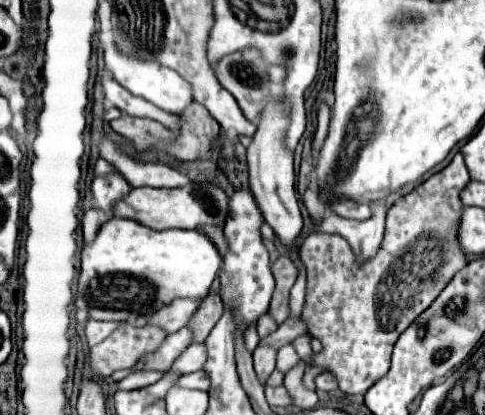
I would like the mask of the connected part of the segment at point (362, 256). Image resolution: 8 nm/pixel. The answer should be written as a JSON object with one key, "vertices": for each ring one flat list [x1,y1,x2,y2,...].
{"vertices":[[378,201,372,205,372,209,374,209,374,215,368,221,352,221,352,219,345,219,333,213,311,232,342,235,350,243,356,255,356,263,364,265,368,259,376,255,384,239,386,207,382,201]]}

